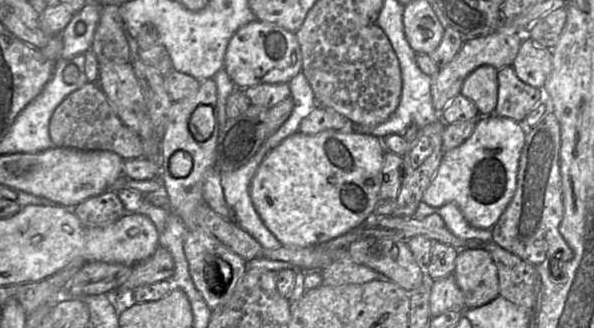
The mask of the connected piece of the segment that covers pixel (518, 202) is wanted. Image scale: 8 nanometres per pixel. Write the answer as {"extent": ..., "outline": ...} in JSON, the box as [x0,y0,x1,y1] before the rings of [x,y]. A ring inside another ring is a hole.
{"extent":[491,111,573,272],"outline":[[[547,111],[532,128],[526,128],[515,193],[491,229],[491,241],[534,266],[551,260],[552,272],[553,265],[560,266],[573,257],[573,251],[559,231],[564,214],[560,146],[560,124],[553,111]]]}

